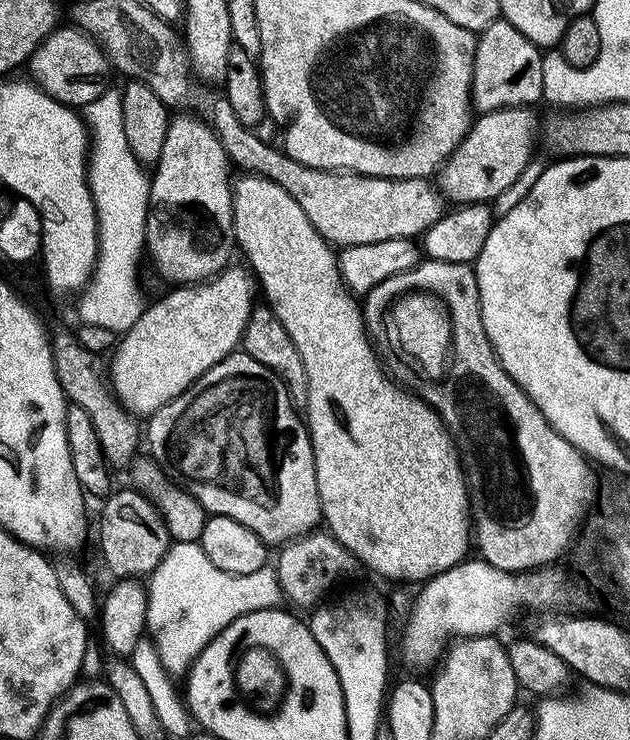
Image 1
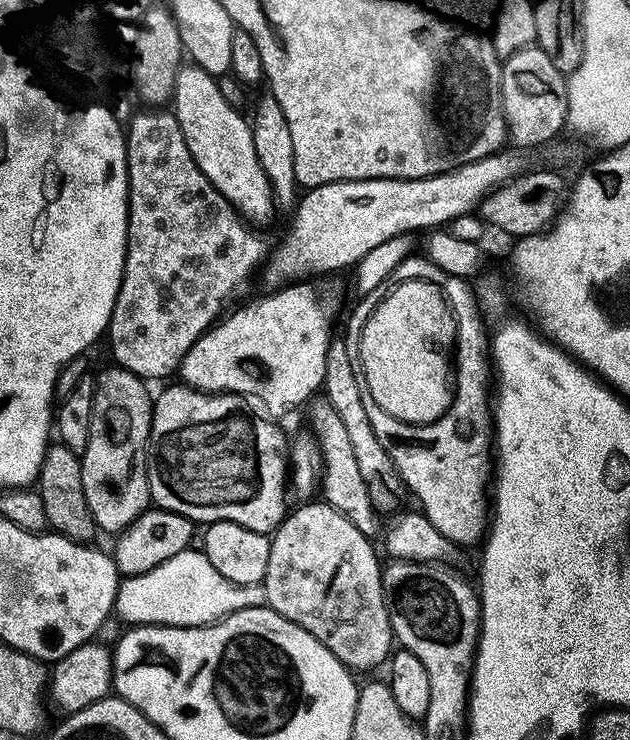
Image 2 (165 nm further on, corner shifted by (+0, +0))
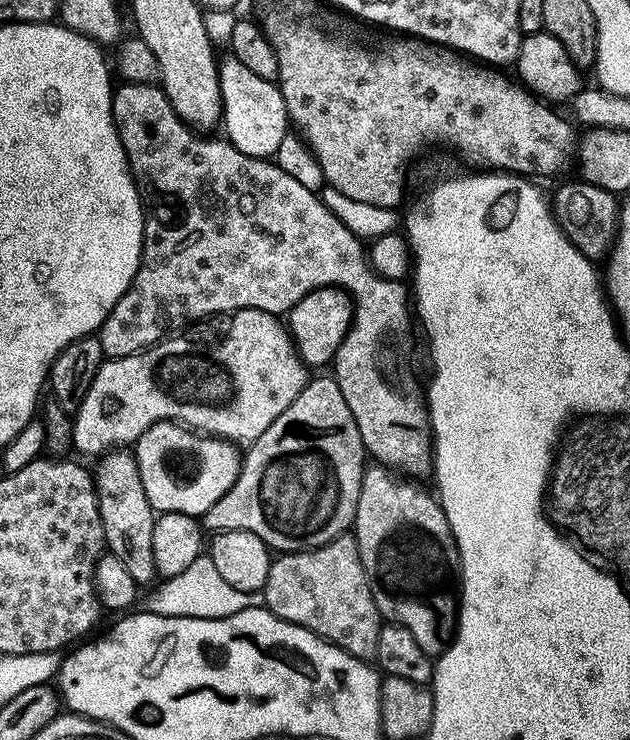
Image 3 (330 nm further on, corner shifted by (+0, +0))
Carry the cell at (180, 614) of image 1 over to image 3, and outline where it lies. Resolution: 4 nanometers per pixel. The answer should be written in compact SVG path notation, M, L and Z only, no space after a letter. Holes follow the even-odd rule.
M201 554L196 561L186 567L186 570L182 571L182 574L157 583L152 590L153 592L148 596L148 604L146 604L147 611L163 616L213 620L230 614L238 614L247 608L258 608L262 604L260 592L234 590L234 586L230 586L230 582L226 582L226 578L218 574L218 569L214 567L212 557L208 554Z

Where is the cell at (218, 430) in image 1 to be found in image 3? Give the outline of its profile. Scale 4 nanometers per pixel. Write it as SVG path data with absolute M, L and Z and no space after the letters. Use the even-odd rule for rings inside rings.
M159 420L146 429L134 445L142 486L146 490L146 498L153 513L181 512L195 518L203 517L204 512L210 510L210 506L214 506L214 502L218 502L218 498L222 498L222 494L226 494L226 490L230 490L230 486L234 486L238 478L242 452L237 445L219 438L209 439L209 444L188 444L187 434L189 435L175 420Z

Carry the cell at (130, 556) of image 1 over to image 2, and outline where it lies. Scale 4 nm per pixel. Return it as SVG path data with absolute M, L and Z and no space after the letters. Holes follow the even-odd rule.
M155 502L145 504L135 518L121 525L112 535L112 562L118 575L131 586L150 577L178 558L192 542L194 525Z

